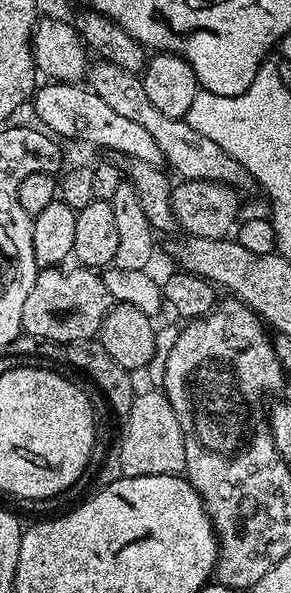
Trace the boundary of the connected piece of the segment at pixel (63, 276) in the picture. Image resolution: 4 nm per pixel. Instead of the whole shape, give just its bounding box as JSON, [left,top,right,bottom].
[21,265,111,345]

